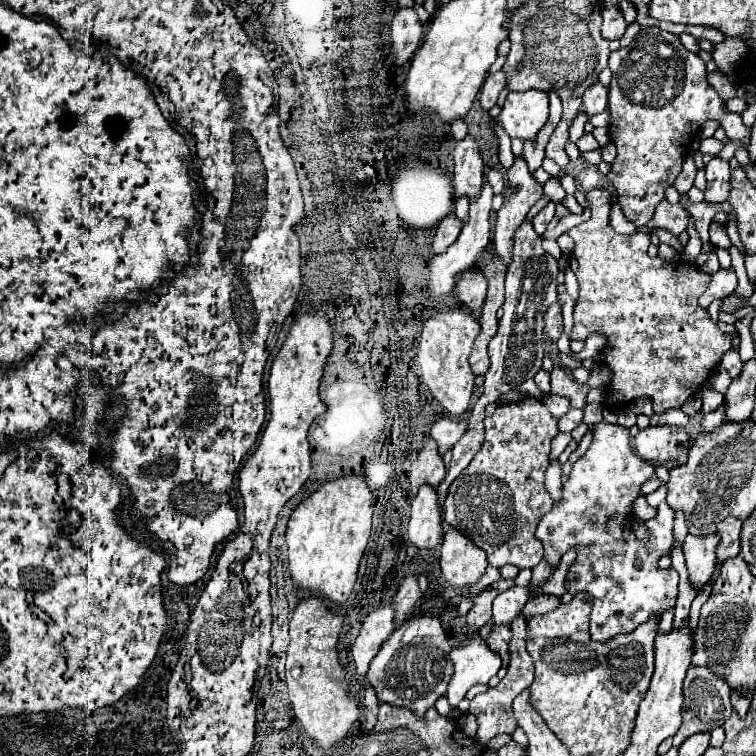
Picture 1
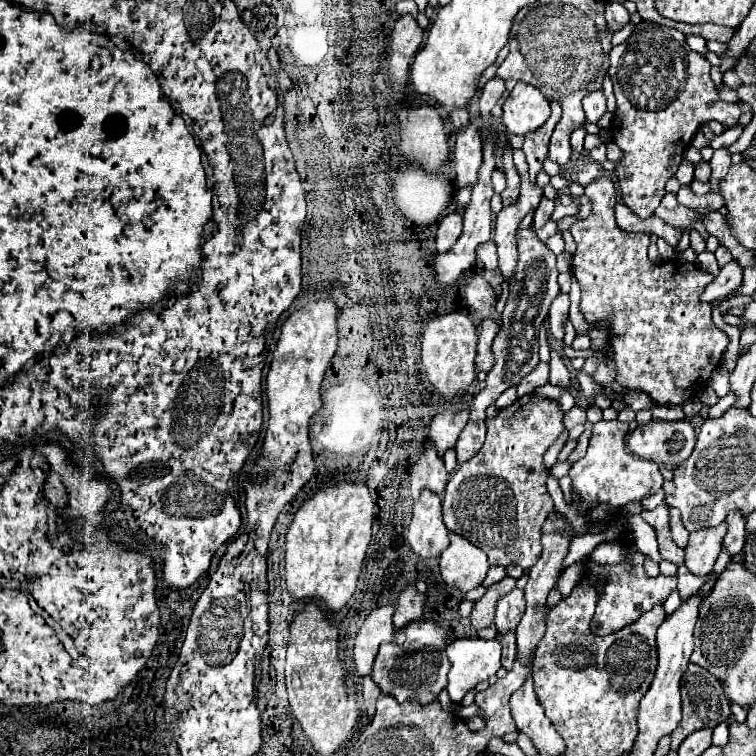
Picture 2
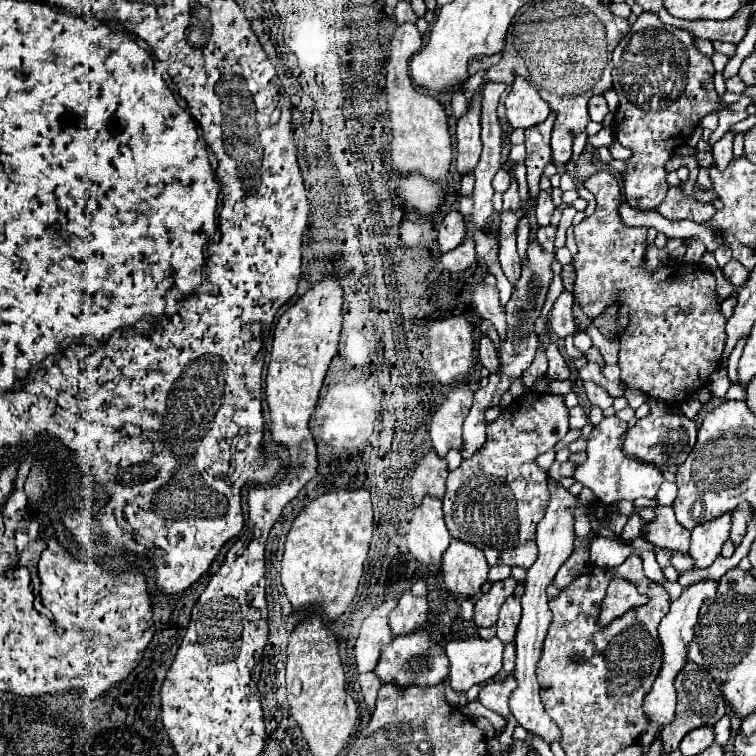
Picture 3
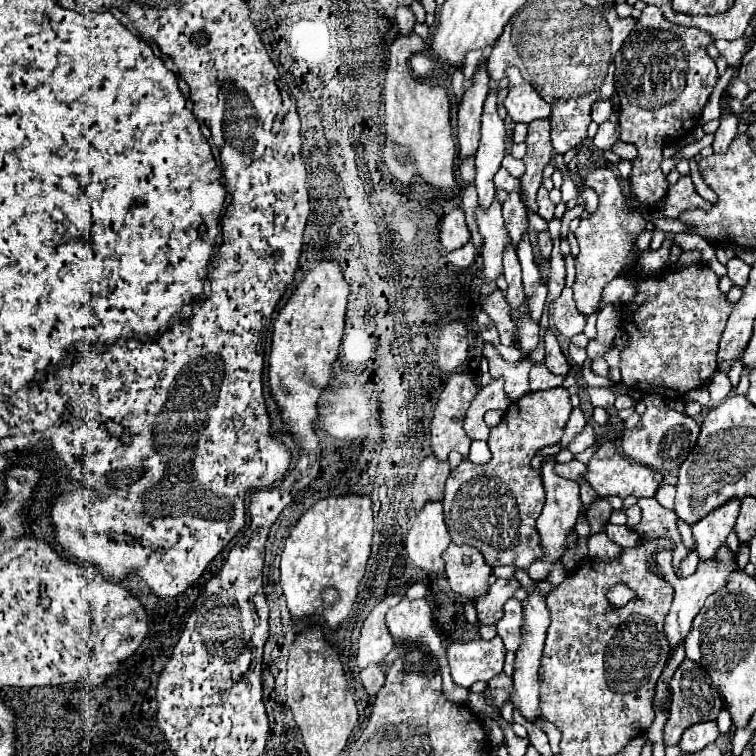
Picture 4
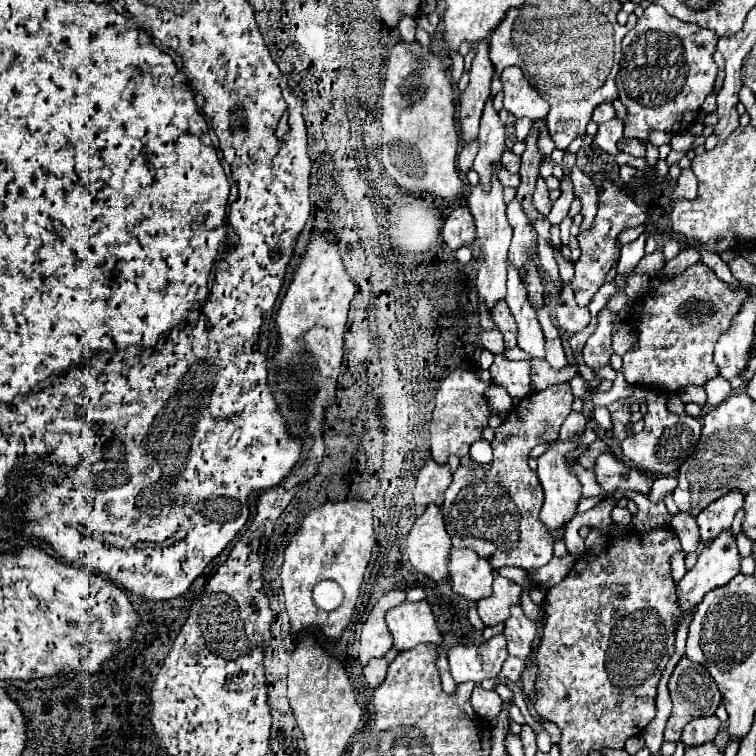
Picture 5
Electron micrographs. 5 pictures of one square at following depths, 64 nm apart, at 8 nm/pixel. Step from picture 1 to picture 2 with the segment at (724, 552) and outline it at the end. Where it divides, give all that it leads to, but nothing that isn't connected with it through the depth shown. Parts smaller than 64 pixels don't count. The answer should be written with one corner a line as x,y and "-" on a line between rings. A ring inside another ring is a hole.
730,512
726,516
726,524
728,524
728,532
724,536
722,548
730,554
736,556
738,552
742,552
744,540
746,540
746,528
744,528
744,516
740,512

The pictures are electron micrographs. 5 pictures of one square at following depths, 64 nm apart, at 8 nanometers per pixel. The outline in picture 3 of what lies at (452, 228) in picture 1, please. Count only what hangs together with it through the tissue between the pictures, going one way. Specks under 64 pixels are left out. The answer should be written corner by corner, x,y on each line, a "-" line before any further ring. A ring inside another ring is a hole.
452,210
444,216
440,224
440,232
438,232
440,250
448,252
456,248
462,242
462,238
464,238
464,216
458,210

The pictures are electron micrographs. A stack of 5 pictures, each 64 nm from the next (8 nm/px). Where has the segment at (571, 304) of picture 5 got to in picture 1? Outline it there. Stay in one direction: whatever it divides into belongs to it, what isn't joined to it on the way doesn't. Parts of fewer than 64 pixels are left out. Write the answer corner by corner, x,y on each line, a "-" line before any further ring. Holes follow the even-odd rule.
558,302
548,306
548,310
544,312
544,332
552,340
556,340
562,334
562,310
560,310

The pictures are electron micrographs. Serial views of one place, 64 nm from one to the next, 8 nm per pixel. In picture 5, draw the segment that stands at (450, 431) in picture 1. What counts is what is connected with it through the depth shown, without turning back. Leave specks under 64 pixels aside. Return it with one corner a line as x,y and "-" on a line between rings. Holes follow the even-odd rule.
464,368
452,370
440,384
436,392
436,406
432,412
432,424
430,424
430,434
432,434
432,458
438,464
446,464
448,456
458,456
466,458
470,444
480,438
482,428
488,426
488,416
492,410
486,406
484,392
490,384
482,382
476,374

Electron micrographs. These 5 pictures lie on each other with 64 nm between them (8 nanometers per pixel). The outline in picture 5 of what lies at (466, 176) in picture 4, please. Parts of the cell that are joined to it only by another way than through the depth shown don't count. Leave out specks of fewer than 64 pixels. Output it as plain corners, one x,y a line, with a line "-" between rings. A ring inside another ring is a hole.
470,142
468,146
462,148
462,152
458,156
458,170
462,174
468,174
472,170
472,162
476,158
476,152
478,152
478,142

